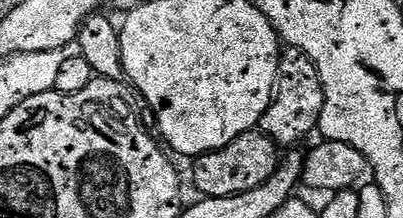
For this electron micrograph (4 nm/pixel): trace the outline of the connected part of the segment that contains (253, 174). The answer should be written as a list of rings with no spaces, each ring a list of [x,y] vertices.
[[[255,129],[236,137],[236,141],[224,145],[224,149],[197,156],[193,160],[194,168],[190,175],[194,178],[194,187],[199,191],[199,196],[208,199],[232,197],[236,193],[248,193],[248,189],[264,185],[264,181],[276,173],[279,162],[279,144],[273,143],[261,130]]]

